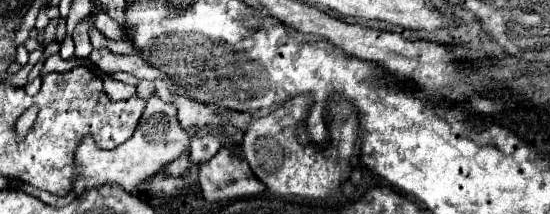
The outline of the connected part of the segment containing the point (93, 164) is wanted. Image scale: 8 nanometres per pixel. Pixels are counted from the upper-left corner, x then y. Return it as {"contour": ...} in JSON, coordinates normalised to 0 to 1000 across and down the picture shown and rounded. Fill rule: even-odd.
{"contour":[[[276,444],[269,500],[258,528],[251,603],[244,631],[215,678],[204,706],[182,696],[167,631],[156,631],[138,687],[138,836],[131,864],[131,902],[138,921],[153,911],[164,883],[182,883],[189,864],[215,864],[225,893],[240,902],[258,846],[276,827],[291,780],[324,743],[335,706],[345,696],[345,631],[327,593],[320,556],[320,500],[298,481],[287,444]]]}

